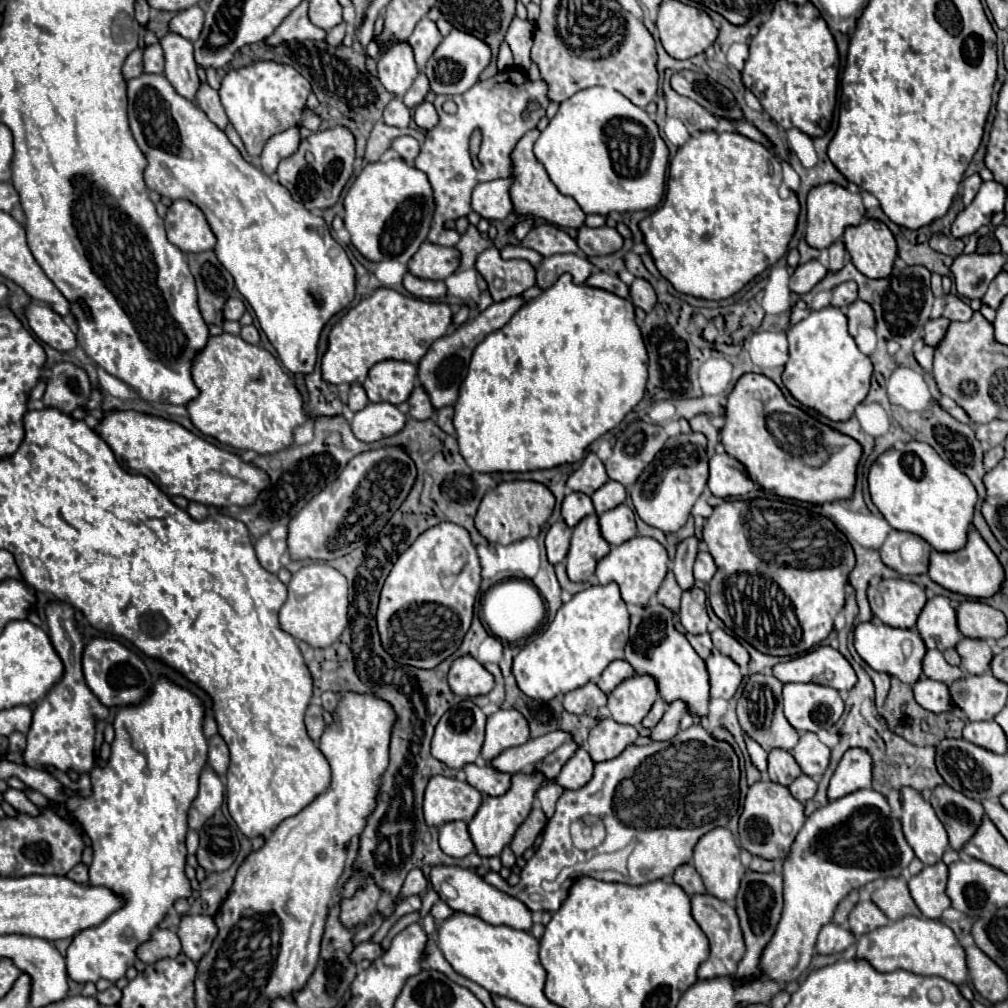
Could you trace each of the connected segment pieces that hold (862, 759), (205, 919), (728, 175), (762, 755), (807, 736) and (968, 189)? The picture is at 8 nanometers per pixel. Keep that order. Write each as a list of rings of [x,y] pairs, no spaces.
[[[848,748],[828,786],[828,798],[836,800],[852,790],[872,786],[872,756],[864,748]]]
[[[184,916],[178,926],[178,938],[182,942],[182,952],[198,962],[212,946],[218,928],[212,916]]]
[[[698,132],[694,134],[684,146],[678,148],[676,156],[670,162],[670,172],[668,172],[668,184],[666,184],[666,200],[664,204],[654,210],[650,216],[646,216],[640,222],[640,230],[644,234],[644,242],[650,248],[650,254],[660,270],[660,274],[664,278],[668,278],[672,282],[672,286],[682,292],[682,294],[690,294],[690,296],[698,296],[698,298],[706,298],[706,300],[722,300],[722,298],[730,298],[732,294],[736,294],[738,290],[742,290],[752,278],[756,278],[758,274],[762,274],[766,268],[770,268],[772,264],[776,264],[788,250],[788,242],[792,240],[794,232],[796,232],[796,224],[798,224],[798,214],[800,214],[800,204],[794,192],[790,192],[788,198],[780,196],[780,186],[782,186],[782,162],[780,158],[768,150],[766,146],[738,134],[738,132]]]
[[[746,738],[746,744],[748,744],[748,752],[750,752],[750,758],[752,758],[754,766],[756,766],[756,768],[762,772],[762,776],[766,778],[766,758],[768,758],[766,750],[764,750],[760,744],[752,742],[752,738]]]
[[[814,732],[800,734],[800,742],[792,750],[792,756],[806,776],[822,776],[830,764],[830,748],[822,744]]]
[[[978,174],[964,178],[964,182],[962,182],[962,202],[964,202],[964,206],[968,206],[974,200],[980,184],[982,184],[982,178]]]

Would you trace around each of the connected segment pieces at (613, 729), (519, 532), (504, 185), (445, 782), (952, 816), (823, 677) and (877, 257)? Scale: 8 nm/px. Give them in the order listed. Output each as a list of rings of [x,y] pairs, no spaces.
[[[604,718],[590,730],[586,750],[594,762],[612,760],[612,758],[616,758],[616,754],[620,754],[624,750],[624,746],[632,744],[638,736],[640,734],[638,734],[636,726],[618,724],[612,718]]]
[[[524,480],[500,482],[482,498],[474,524],[488,542],[506,546],[522,538],[530,538],[530,536],[536,538],[540,532],[540,526],[544,526],[544,522],[550,518],[552,508],[554,508],[554,496],[544,484],[524,482]]]
[[[512,176],[480,182],[472,192],[472,208],[486,220],[504,220],[514,210],[510,198],[512,182]]]
[[[432,776],[424,794],[424,820],[432,828],[446,822],[470,822],[482,802],[482,794],[456,778]]]
[[[940,784],[932,790],[930,804],[948,832],[950,846],[954,850],[962,850],[962,846],[976,834],[978,826],[982,824],[982,802],[952,790],[948,784]]]
[[[820,646],[804,656],[774,666],[780,682],[814,682],[836,690],[850,690],[856,684],[856,672],[850,662],[834,648]]]
[[[866,218],[858,226],[848,226],[842,236],[852,264],[868,278],[886,278],[892,272],[896,258],[896,240],[890,228],[876,220]]]

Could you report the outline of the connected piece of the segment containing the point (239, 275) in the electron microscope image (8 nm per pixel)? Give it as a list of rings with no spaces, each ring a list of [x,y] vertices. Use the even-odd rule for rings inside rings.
[[[140,74],[138,78],[128,80],[128,118],[130,130],[148,160],[144,170],[146,186],[172,200],[190,200],[204,212],[218,238],[214,248],[216,256],[234,276],[240,294],[254,308],[260,328],[276,348],[282,366],[292,374],[312,372],[320,332],[334,314],[352,302],[356,274],[344,248],[330,236],[324,218],[314,216],[300,202],[294,202],[282,184],[272,182],[260,168],[246,162],[228,136],[208,120],[196,102],[180,96],[166,76]]]

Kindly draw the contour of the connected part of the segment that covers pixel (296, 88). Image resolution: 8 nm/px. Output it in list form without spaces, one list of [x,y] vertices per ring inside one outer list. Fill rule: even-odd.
[[[260,60],[250,66],[226,72],[218,94],[222,106],[226,108],[228,120],[234,124],[246,146],[246,152],[258,156],[272,134],[278,134],[300,120],[302,108],[306,106],[306,98],[310,94],[310,82],[288,64]]]

